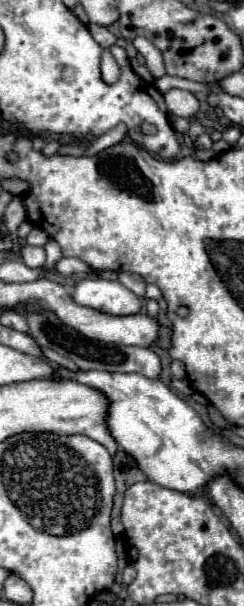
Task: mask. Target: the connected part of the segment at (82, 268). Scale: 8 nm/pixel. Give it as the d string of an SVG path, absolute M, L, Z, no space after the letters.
M68 257L68 261L58 261L54 269L56 269L60 275L64 275L64 277L70 277L70 275L78 275L78 273L90 271L90 267L88 267L84 261L72 259L72 257Z

